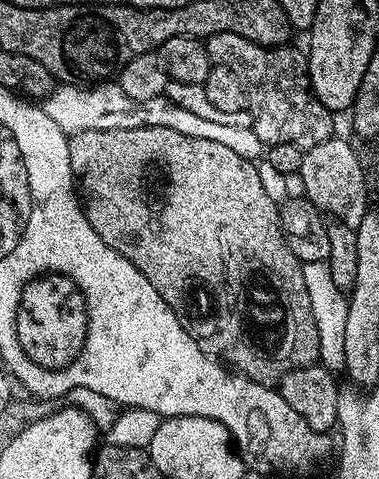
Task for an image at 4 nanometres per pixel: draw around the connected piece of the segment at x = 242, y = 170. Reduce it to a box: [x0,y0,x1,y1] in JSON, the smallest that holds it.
[67,126,318,386]

